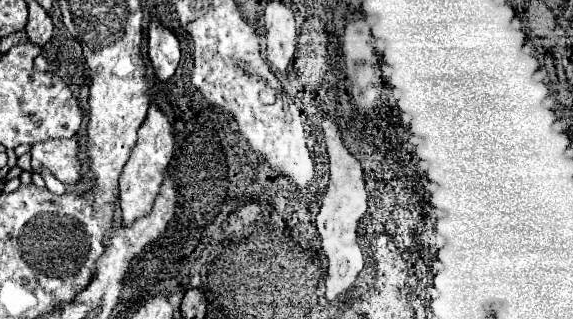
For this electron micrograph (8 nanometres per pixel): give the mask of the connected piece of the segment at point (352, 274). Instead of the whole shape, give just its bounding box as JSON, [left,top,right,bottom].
[317,113,367,301]

